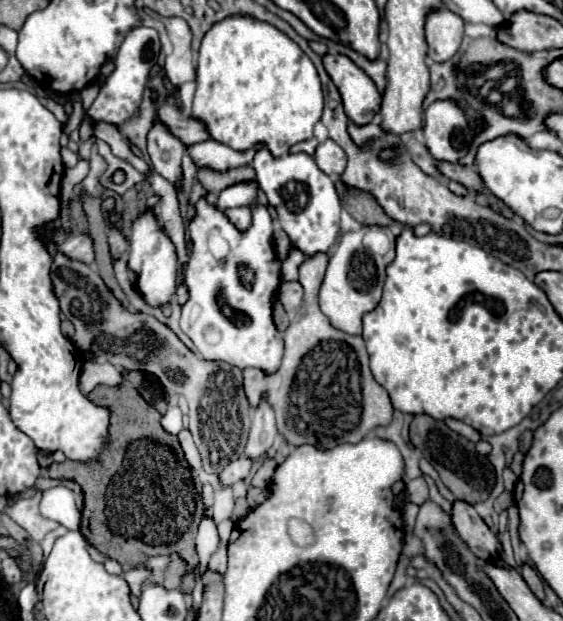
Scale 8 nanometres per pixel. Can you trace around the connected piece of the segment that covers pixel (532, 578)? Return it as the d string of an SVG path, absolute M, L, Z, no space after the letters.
M523 562L521 576L523 576L523 580L527 582L527 586L533 590L533 594L535 594L539 600L543 600L543 582L541 582L539 574L537 574L529 564L525 564L525 562Z

